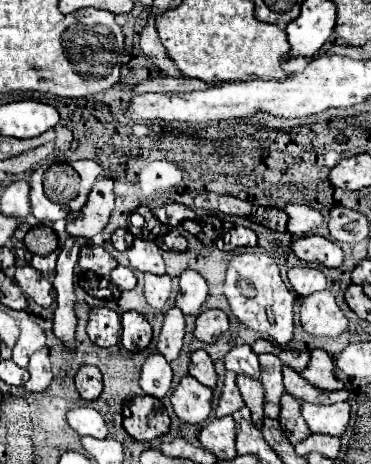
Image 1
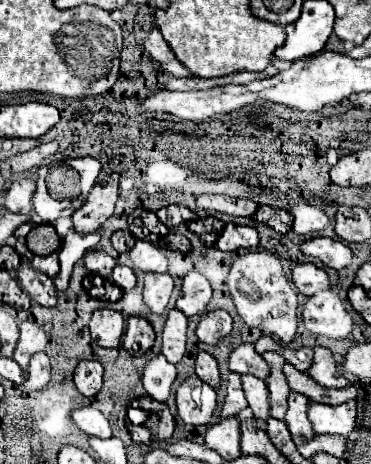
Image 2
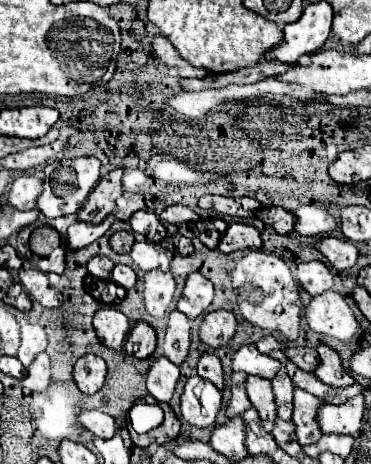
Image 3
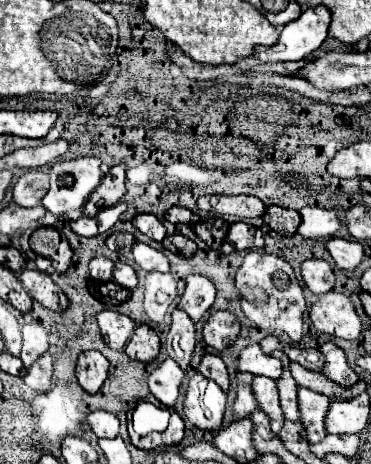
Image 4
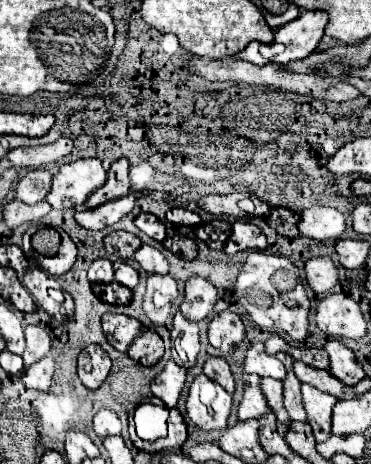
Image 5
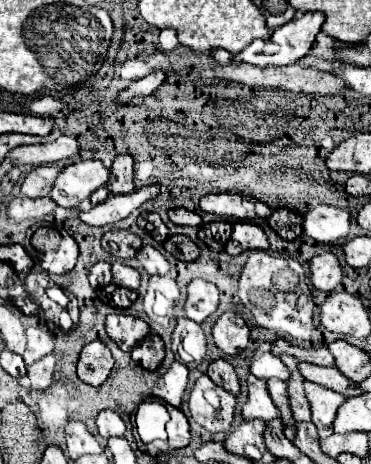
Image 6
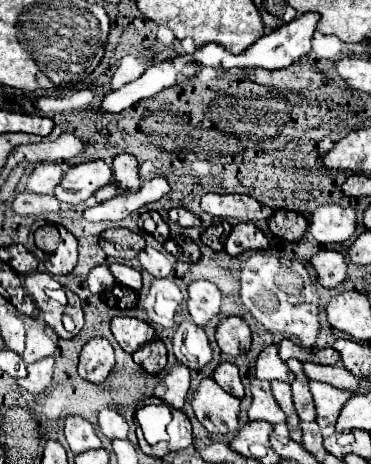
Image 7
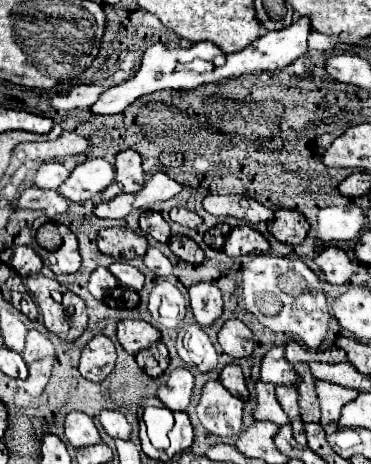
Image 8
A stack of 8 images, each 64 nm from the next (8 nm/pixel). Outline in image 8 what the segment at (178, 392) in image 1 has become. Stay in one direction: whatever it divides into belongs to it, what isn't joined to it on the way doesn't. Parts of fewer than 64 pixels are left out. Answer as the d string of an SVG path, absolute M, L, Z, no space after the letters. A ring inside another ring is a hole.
M206 382L196 406L202 426L216 436L234 438L242 428L244 402L232 396L220 382Z

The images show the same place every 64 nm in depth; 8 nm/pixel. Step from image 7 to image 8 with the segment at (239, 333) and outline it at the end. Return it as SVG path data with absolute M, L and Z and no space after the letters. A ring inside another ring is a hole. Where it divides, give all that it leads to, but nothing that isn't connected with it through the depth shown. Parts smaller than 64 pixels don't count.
M230 318L224 322L224 326L218 332L218 344L234 360L248 358L254 348L250 328L238 318Z

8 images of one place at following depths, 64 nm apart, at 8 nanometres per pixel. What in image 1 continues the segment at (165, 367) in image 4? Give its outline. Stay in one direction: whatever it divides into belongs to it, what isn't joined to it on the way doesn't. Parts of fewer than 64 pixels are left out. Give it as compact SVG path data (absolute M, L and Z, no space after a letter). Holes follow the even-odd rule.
M150 354L142 366L140 388L154 398L164 398L170 390L170 382L172 382L172 368L166 362L166 358L160 354Z

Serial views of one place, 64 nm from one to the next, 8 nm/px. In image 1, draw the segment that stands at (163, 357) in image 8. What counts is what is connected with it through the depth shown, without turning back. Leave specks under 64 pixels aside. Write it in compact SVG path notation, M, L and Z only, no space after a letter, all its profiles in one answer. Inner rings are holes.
M124 312L120 316L122 322L122 334L120 334L120 342L126 350L130 352L140 352L144 350L150 340L152 340L152 328L146 322L146 318L138 312Z

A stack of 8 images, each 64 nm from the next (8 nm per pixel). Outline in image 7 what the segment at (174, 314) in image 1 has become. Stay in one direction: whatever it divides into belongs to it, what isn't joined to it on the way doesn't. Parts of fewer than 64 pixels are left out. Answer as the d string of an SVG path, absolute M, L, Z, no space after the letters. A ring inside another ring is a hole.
M182 322L178 326L172 344L174 344L174 354L178 362L188 366L190 370L204 368L212 358L212 350L206 334L202 332L200 326L192 322Z

